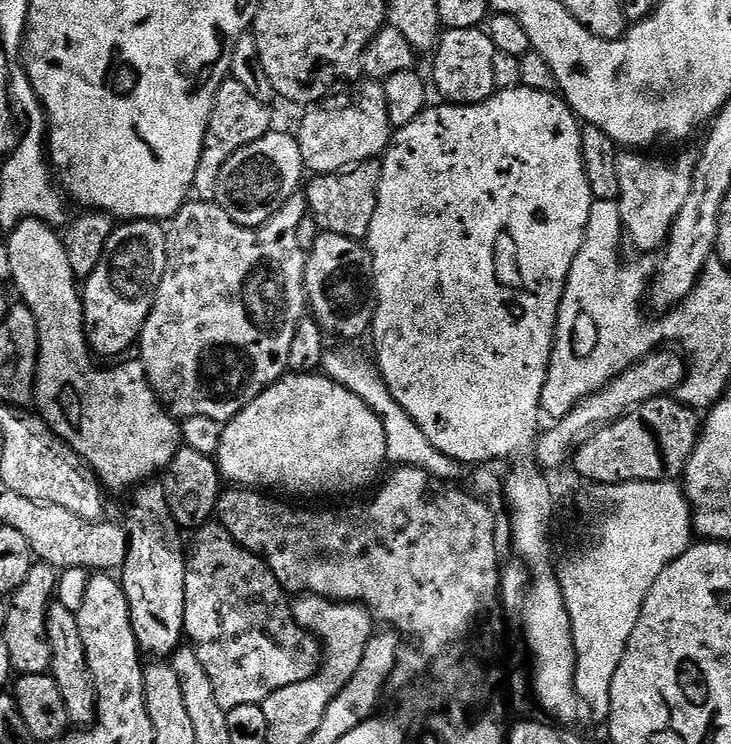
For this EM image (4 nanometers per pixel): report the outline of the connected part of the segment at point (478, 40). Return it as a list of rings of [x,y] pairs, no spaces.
[[[483,27],[450,28],[441,35],[432,60],[432,80],[438,91],[444,95],[443,99],[449,104],[480,104],[496,95],[498,89],[494,82],[494,54],[497,52],[495,42],[491,40]]]

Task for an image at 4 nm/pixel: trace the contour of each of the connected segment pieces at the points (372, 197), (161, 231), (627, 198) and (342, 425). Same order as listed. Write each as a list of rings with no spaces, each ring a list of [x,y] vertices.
[[[379,159],[367,160],[342,172],[313,175],[306,184],[308,210],[317,229],[342,234],[351,240],[367,241],[370,222],[374,222],[374,210],[378,206],[378,186],[380,185]]]
[[[129,220],[113,227],[102,254],[102,262],[98,262],[98,270],[94,270],[94,274],[90,274],[82,284],[84,337],[88,339],[89,349],[95,355],[97,352],[100,356],[123,357],[123,352],[139,341],[142,326],[154,306],[162,274],[166,274],[166,228],[161,221]]]
[[[624,150],[618,158],[618,186],[620,187],[620,221],[624,227],[623,243],[628,244],[636,252],[654,252],[663,249],[668,242],[668,235],[672,233],[674,222],[686,203],[686,197],[690,194],[692,185],[693,157],[684,156],[673,164],[667,164],[664,160],[655,160],[640,150]]]
[[[288,374],[272,384],[250,406],[246,406],[233,418],[223,425],[224,433],[220,439],[220,445],[214,457],[220,475],[225,481],[236,486],[243,486],[253,490],[272,490],[277,488],[280,492],[293,492],[296,496],[336,496],[338,494],[350,494],[368,487],[372,482],[379,481],[380,470],[388,462],[387,436],[381,418],[356,394],[350,392],[346,387],[336,384],[325,374]]]

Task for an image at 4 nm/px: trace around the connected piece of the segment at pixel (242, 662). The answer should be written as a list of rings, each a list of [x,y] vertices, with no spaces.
[[[212,522],[199,529],[201,540],[191,545],[186,570],[186,610],[184,630],[187,643],[198,654],[202,670],[214,686],[218,706],[228,713],[238,706],[263,705],[270,694],[298,682],[306,682],[320,669],[322,645],[308,629],[294,618],[289,593],[274,578],[268,563],[236,543],[233,536],[219,523]]]

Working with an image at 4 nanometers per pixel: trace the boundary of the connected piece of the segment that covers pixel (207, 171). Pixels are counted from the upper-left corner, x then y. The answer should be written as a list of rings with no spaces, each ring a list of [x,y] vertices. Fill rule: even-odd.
[[[225,78],[222,86],[218,86],[218,94],[214,98],[214,110],[210,114],[208,129],[204,135],[202,154],[198,158],[198,170],[194,174],[191,195],[197,200],[215,201],[218,190],[218,174],[222,174],[222,166],[230,162],[238,150],[250,146],[250,142],[258,142],[267,132],[273,131],[272,112],[268,104],[258,102],[254,94],[248,93],[242,82]]]

